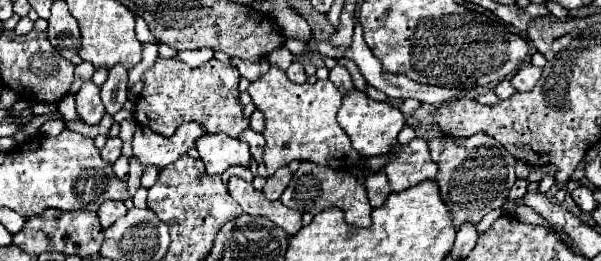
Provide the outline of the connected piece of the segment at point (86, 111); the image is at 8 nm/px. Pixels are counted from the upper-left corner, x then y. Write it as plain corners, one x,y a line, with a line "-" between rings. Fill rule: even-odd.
91,80
81,86
81,90
75,94
77,102
77,114
87,124
97,124
105,116
105,106
99,96
99,86
95,86

